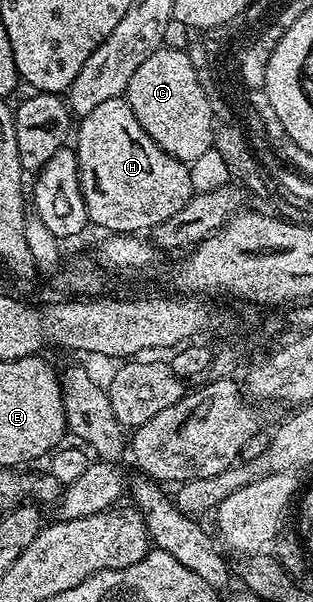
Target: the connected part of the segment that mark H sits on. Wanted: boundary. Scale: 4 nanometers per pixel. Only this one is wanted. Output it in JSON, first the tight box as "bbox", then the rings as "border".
{"bbox":[73,98,192,233],"border":[[[126,98],[105,101],[97,105],[93,113],[82,116],[73,135],[73,150],[79,162],[79,180],[85,197],[87,218],[94,226],[96,223],[97,226],[104,227],[104,232],[147,233],[150,227],[181,216],[182,207],[192,197],[192,168],[155,144],[153,137],[149,137],[149,133],[141,129],[141,121],[133,117],[133,109]]]}

